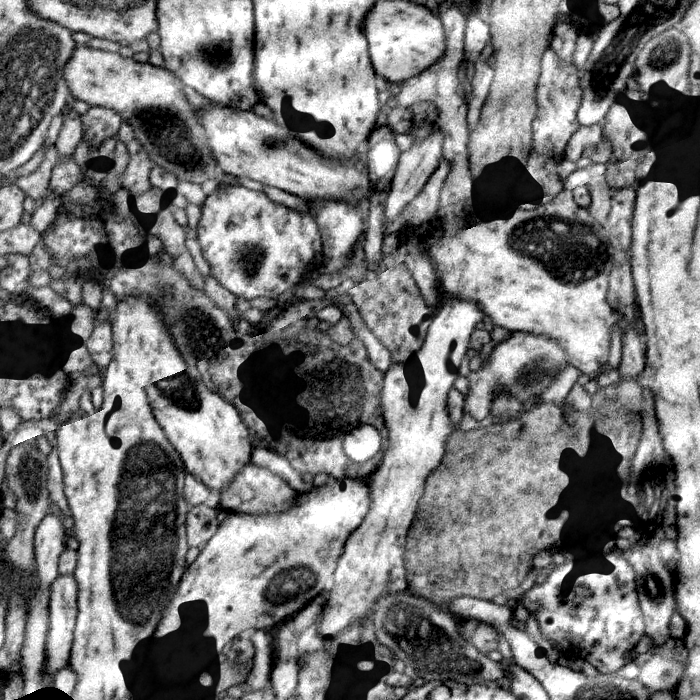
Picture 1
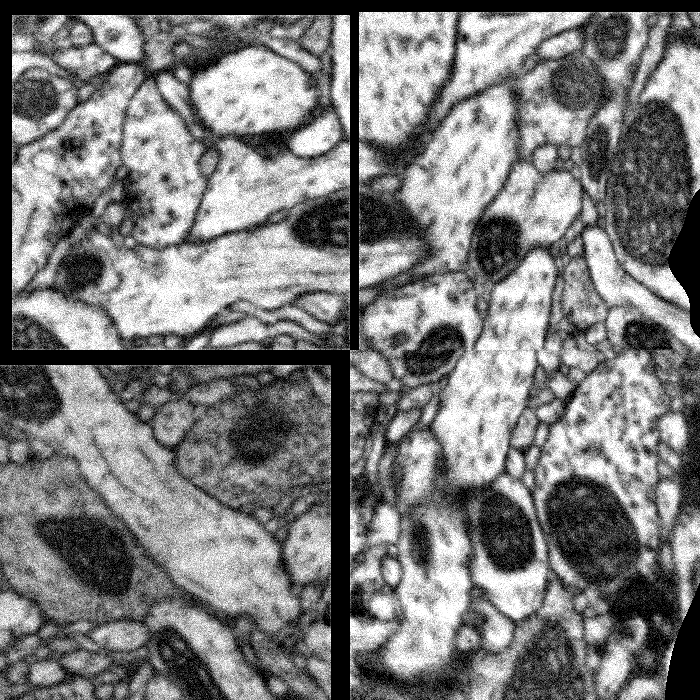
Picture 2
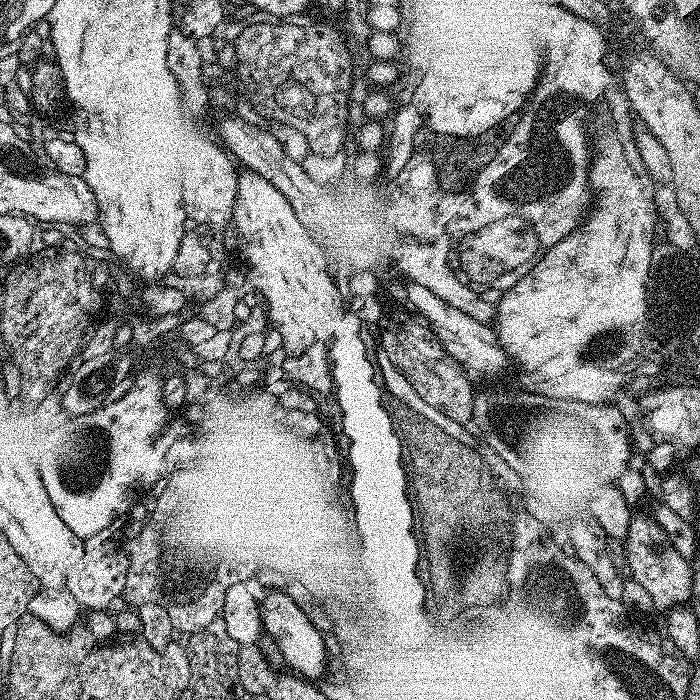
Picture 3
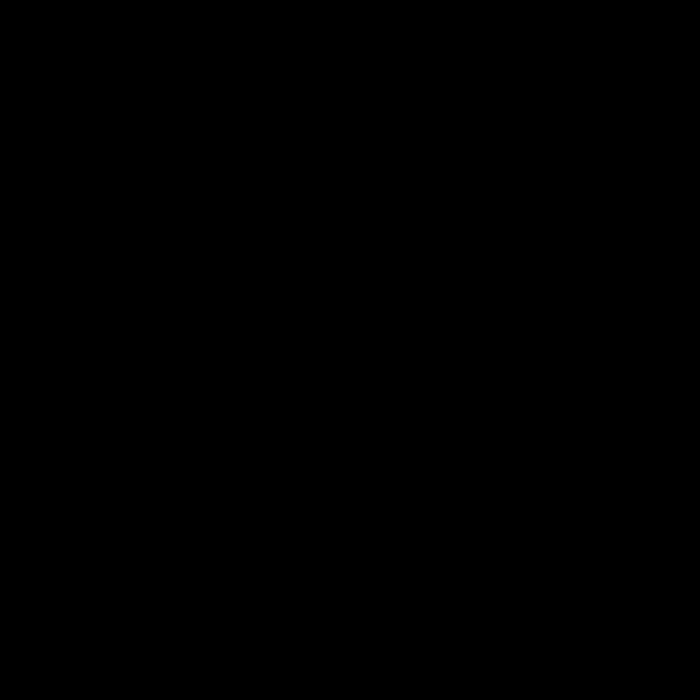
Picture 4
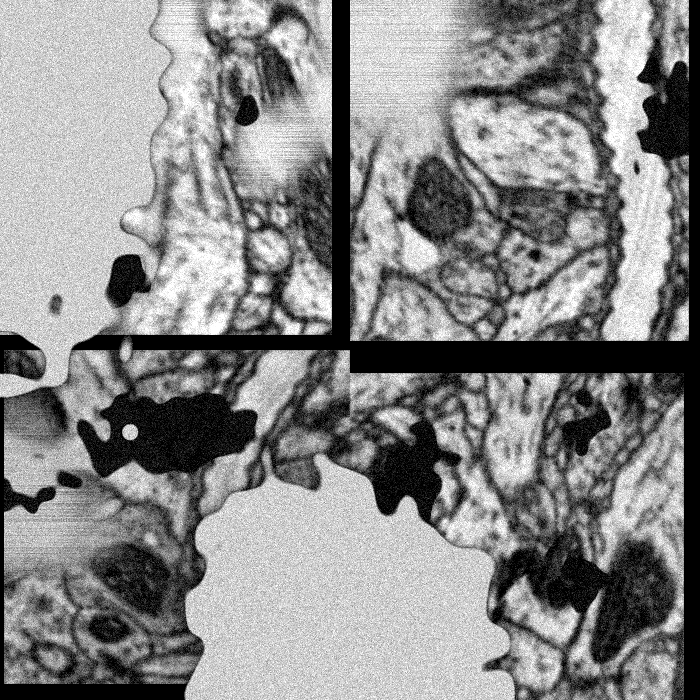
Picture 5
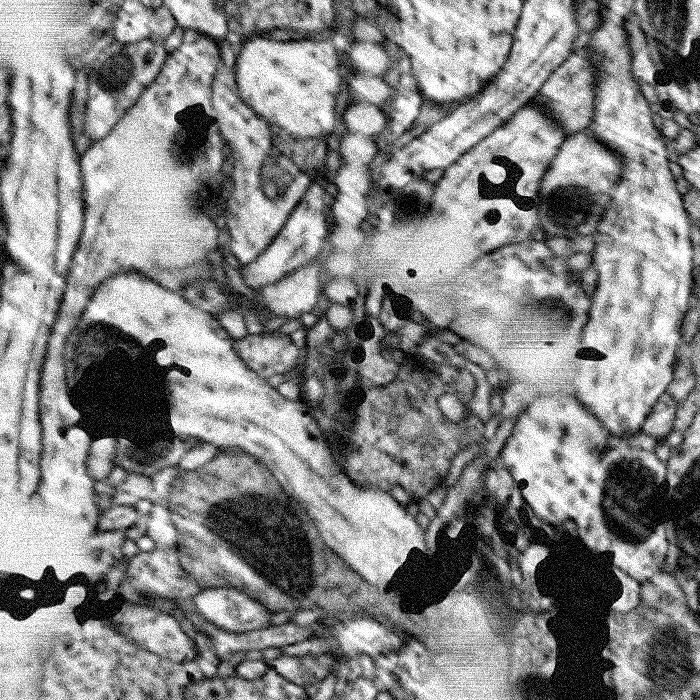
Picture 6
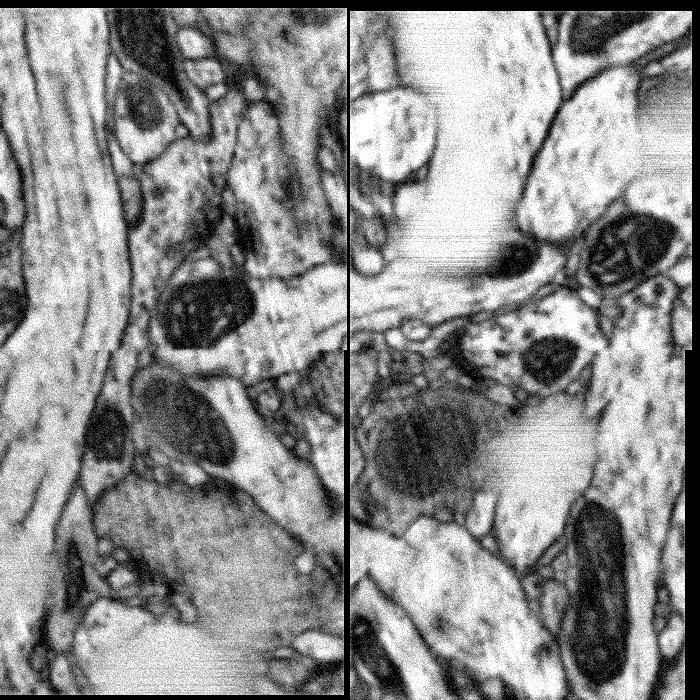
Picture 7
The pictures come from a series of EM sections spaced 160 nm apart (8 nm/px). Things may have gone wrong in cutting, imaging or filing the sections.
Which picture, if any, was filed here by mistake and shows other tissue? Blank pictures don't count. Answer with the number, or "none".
none

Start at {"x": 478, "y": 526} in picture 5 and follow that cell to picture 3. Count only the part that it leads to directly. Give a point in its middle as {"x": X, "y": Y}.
{"x": 96, "y": 468}

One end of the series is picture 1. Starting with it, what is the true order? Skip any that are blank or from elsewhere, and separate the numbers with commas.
1, 7, 2, 6, 5, 3

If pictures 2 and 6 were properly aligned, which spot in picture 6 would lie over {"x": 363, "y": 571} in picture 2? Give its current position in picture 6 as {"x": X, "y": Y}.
{"x": 504, "y": 562}

